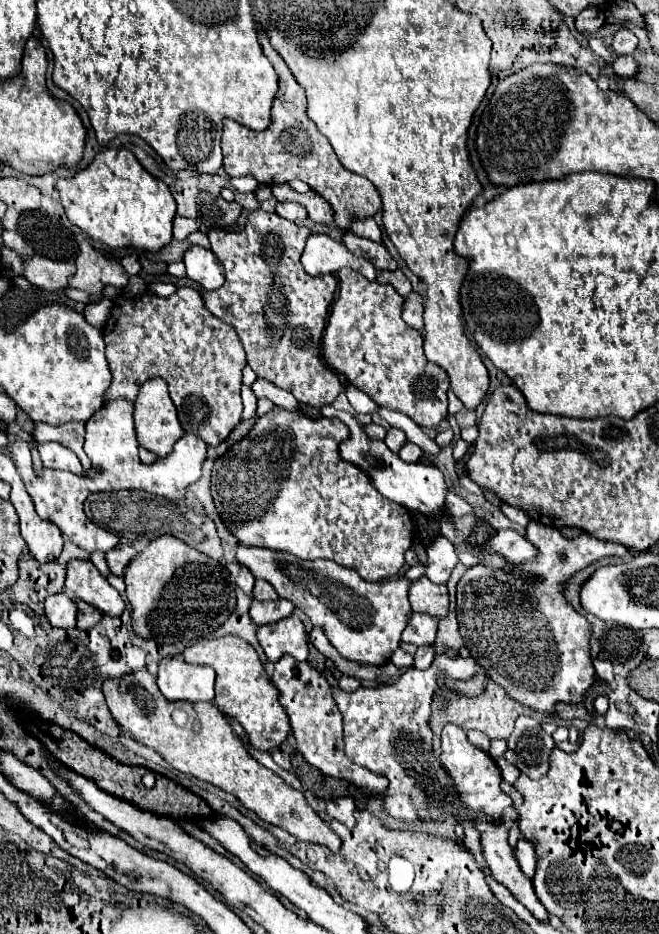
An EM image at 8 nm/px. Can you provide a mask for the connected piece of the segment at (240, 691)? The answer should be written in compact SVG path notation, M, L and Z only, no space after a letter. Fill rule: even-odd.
M233 635L211 639L211 641L199 641L183 651L183 659L187 663L211 665L215 669L217 673L215 705L243 725L255 749L259 751L279 749L281 743L291 735L293 729L289 717L285 715L279 703L277 687L273 687L257 651L247 641Z

